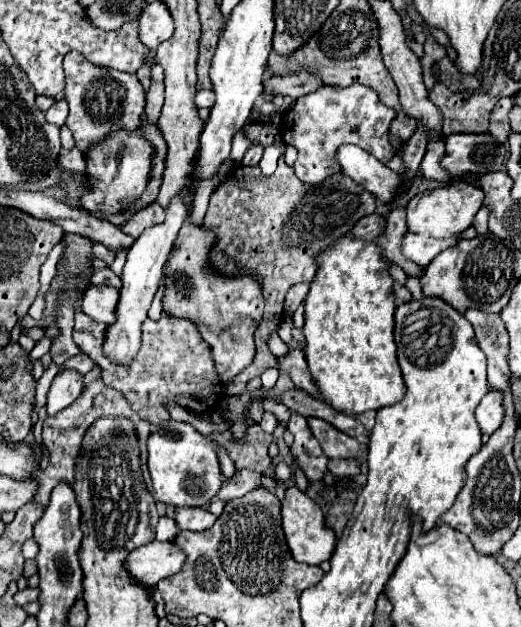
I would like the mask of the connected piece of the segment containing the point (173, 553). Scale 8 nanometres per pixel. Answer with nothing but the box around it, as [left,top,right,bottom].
[126,541,186,587]

